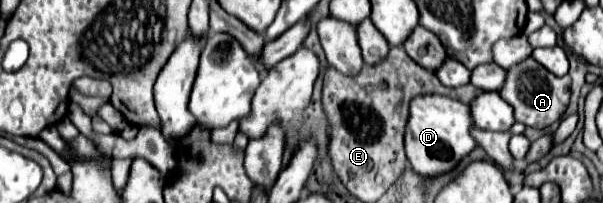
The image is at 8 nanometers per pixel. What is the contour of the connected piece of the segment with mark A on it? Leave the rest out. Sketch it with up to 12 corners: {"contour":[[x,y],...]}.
{"contour":[[528,57],[498,93],[514,119],[544,129],[562,119],[570,75]]}

